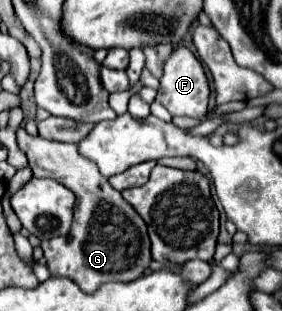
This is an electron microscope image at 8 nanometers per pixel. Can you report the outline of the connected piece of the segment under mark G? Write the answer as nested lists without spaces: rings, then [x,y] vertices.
[[[23,127],[16,130],[17,145],[25,151],[33,177],[53,177],[71,189],[77,197],[75,215],[69,235],[55,237],[41,243],[47,267],[53,277],[69,277],[81,291],[93,293],[109,281],[135,281],[151,263],[151,241],[145,221],[135,209],[123,201],[121,193],[111,189],[109,181],[99,173],[93,161],[77,153],[75,145],[31,137]]]

